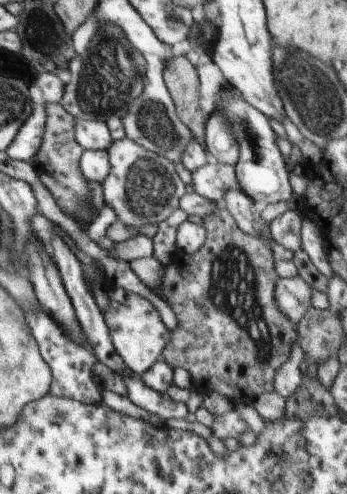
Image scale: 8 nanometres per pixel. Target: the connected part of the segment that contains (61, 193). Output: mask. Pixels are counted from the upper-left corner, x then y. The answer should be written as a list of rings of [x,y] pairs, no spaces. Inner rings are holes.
[[[45,103],[45,132],[38,153],[29,161],[44,187],[57,201],[58,207],[72,218],[87,217],[89,189],[86,178],[79,170],[79,161],[84,149],[75,140],[74,124],[76,118],[66,112],[60,103]]]

